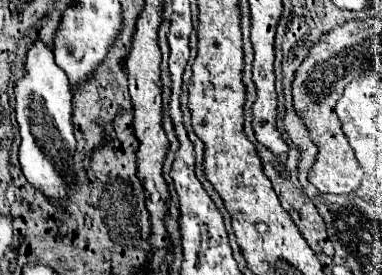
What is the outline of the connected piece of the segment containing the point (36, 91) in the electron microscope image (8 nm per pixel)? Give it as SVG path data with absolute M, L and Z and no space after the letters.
M34 43L28 51L26 57L26 75L16 81L16 121L20 125L20 135L22 135L22 143L20 143L20 165L22 165L22 173L28 179L28 183L34 185L34 189L38 189L44 197L48 197L48 201L60 211L66 211L66 205L72 199L72 191L76 187L76 179L72 175L72 159L76 153L76 137L74 137L74 125L72 125L72 93L70 93L70 85L68 85L68 77L66 73L54 63L54 55L52 49L48 49L42 43Z

